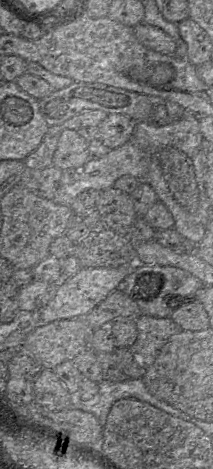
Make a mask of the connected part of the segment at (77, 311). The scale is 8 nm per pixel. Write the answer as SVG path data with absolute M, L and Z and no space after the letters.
M134 265L119 267L82 268L68 280L61 280L54 297L40 310L40 323L48 324L55 320L83 318L104 301L113 291L118 289L126 277L133 271Z

